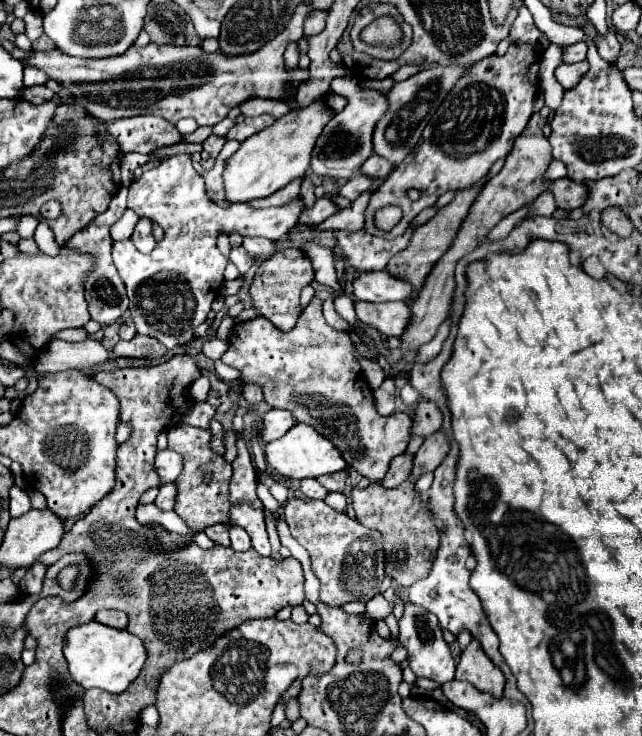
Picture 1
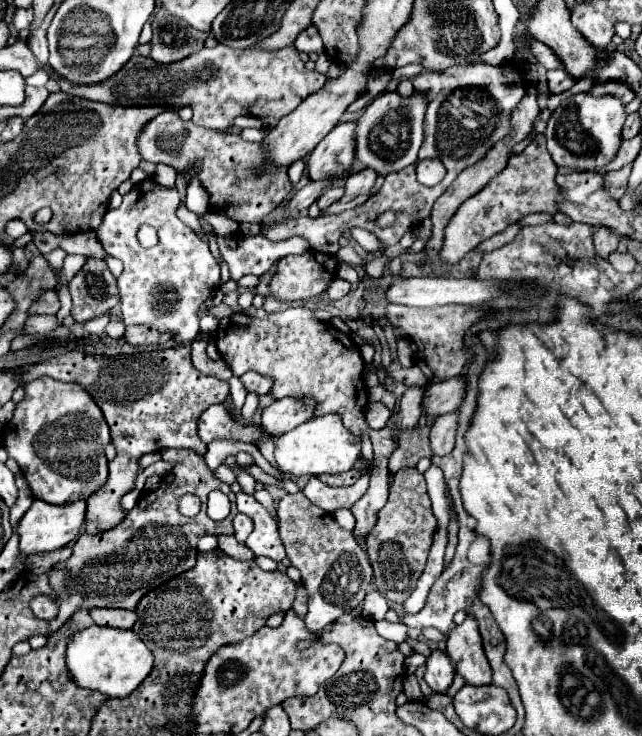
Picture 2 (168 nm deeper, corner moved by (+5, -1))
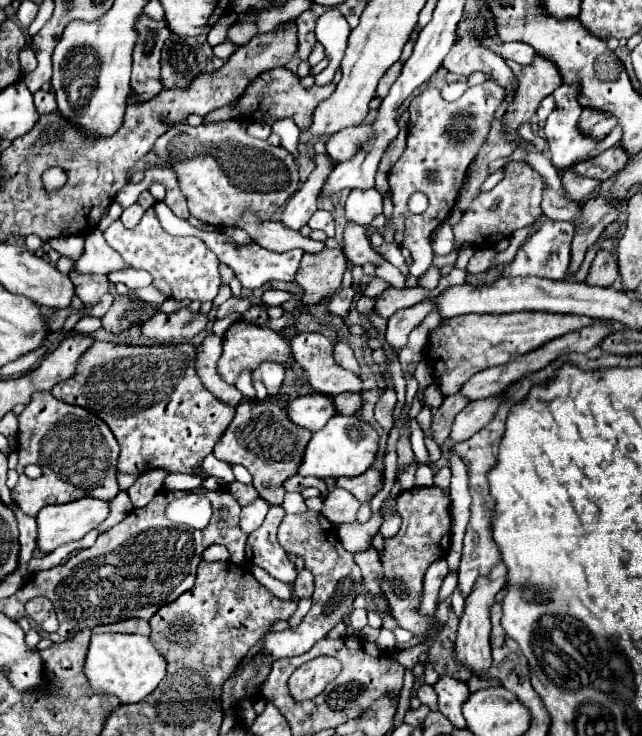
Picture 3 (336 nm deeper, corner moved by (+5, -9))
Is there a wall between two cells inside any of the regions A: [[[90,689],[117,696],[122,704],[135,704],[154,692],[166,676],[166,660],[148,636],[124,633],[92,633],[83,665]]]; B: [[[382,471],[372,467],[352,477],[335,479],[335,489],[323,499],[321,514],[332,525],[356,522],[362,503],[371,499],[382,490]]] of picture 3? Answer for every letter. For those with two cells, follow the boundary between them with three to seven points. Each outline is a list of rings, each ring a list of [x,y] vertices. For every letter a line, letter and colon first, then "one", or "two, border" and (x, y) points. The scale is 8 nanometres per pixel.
A: one
B: two, border (335, 487), (346, 489), (361, 503)

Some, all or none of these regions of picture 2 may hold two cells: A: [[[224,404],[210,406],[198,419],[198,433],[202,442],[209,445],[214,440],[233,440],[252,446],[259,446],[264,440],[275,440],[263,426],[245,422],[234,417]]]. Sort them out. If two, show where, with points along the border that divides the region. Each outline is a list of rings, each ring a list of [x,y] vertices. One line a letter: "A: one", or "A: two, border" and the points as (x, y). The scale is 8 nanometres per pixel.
A: one

